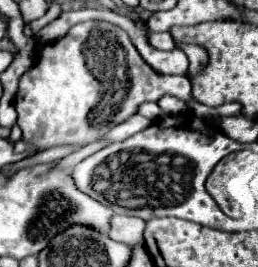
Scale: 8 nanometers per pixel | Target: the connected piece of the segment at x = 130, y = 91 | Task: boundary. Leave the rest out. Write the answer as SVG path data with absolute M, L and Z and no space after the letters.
M88 20L72 26L64 38L46 44L38 62L20 76L16 92L18 126L22 128L22 138L36 150L62 144L86 146L98 140L108 126L136 114L142 102L158 102L166 94L184 100L198 118L234 116L242 108L237 102L217 108L192 102L190 82L185 75L154 72L122 28L102 20Z

